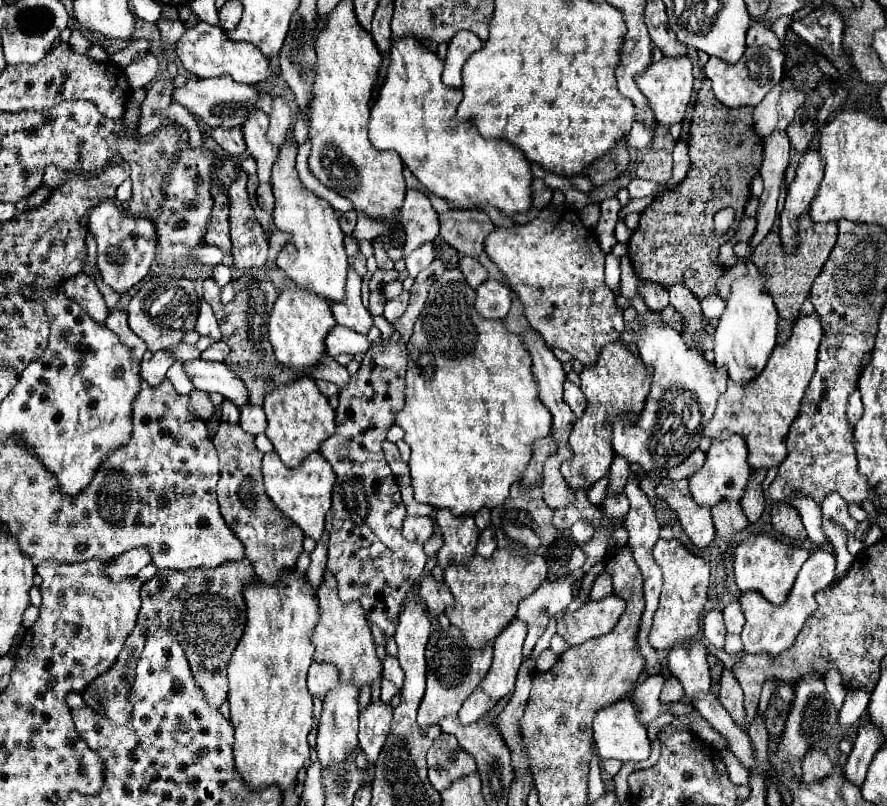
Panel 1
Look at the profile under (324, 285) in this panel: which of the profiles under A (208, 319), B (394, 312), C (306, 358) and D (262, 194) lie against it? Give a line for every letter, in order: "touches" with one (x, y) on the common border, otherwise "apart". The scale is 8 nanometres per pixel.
A: apart
B: apart
C: touches (310, 289)
D: touches (273, 197)

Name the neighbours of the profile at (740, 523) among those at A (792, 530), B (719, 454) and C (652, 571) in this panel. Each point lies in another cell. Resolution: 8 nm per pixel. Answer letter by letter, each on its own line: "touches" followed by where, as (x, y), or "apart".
A: apart
B: touches (724, 499)
C: apart

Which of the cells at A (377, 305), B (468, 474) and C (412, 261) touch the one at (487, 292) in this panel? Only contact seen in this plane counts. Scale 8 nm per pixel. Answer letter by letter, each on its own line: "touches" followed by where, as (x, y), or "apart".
A: apart
B: touches (479, 313)
C: apart

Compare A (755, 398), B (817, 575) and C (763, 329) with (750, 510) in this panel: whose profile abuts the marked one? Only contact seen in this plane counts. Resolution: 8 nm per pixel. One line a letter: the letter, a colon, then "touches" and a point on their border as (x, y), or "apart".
A: touches (759, 468)
B: apart
C: apart

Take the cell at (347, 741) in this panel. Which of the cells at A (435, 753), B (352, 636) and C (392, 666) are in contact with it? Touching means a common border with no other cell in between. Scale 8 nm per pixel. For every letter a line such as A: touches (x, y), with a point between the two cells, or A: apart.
A: apart
B: touches (349, 681)
C: apart

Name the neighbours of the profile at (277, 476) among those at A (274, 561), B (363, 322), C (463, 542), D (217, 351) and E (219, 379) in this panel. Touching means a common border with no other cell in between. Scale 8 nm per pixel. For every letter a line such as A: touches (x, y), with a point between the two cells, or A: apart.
A: touches (273, 501)
B: apart
C: apart
D: apart
E: apart

